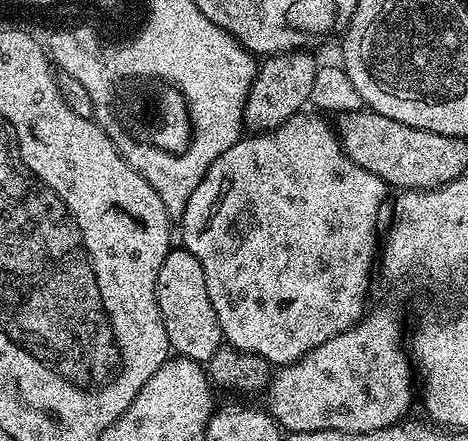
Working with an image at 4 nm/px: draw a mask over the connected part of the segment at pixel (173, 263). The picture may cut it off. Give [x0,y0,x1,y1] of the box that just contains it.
[156,248,222,362]

